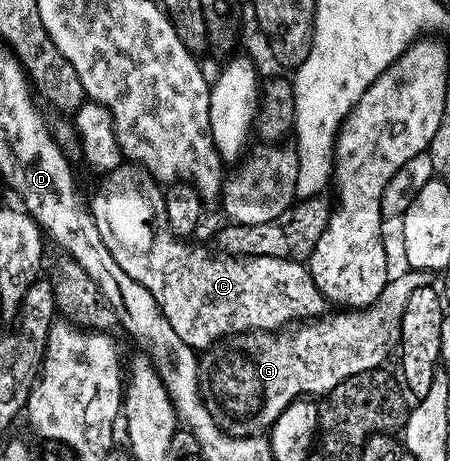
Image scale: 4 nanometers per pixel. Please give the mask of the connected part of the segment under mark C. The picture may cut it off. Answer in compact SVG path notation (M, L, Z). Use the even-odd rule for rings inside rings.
M120 163L116 169L110 170L104 177L107 178L104 179L103 186L92 195L91 201L89 199L89 212L91 218L95 221L97 231L101 231L101 239L105 243L105 247L109 247L109 255L113 255L113 259L117 259L117 264L121 266L121 271L125 271L125 275L129 275L129 279L137 279L137 283L141 283L141 287L145 287L145 291L149 291L149 295L153 295L153 299L157 299L157 307L165 315L165 319L169 319L169 327L173 327L173 331L177 331L177 335L191 349L206 351L215 342L221 341L233 333L279 331L284 327L290 326L292 323L299 323L304 319L318 318L324 312L325 302L323 296L317 287L317 283L313 283L310 268L304 262L290 261L289 259L273 259L272 257L228 257L220 255L210 248L208 248L209 250L194 249L193 246L187 245L191 243L188 243L184 238L178 237L169 227L167 216L165 215L164 186L156 181L155 178L149 176L146 169L141 168L140 165Z

